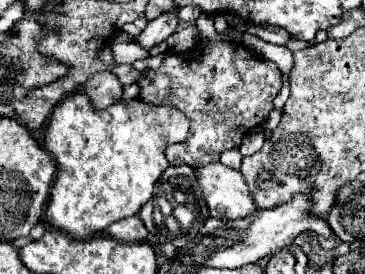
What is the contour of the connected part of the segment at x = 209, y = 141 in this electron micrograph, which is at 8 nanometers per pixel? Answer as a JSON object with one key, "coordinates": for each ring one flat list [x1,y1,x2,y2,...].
{"coordinates":[[198,41,194,49,188,53,166,53,164,63,158,69,150,69,144,77,138,79,142,91,140,99,152,105,170,105,180,111,184,111,192,121,192,137,170,145,166,149,166,157,170,165,192,165,192,167,204,167,204,163,214,163,220,159,220,153,226,149,234,149,240,145,246,131,258,127,264,123,268,113,272,111,272,101,278,95,282,87,282,73,280,69,258,55,252,55,246,47,238,45,210,45,206,41]]}

